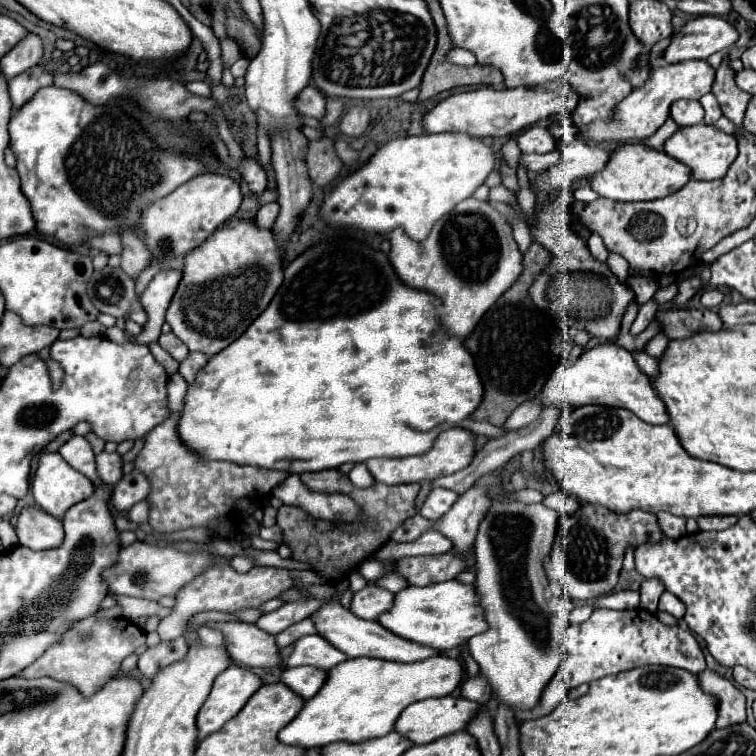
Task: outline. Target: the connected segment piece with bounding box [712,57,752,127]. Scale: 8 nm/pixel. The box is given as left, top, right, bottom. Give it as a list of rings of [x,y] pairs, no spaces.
[[[724,57],[720,69],[716,71],[712,93],[716,95],[716,99],[720,103],[722,115],[740,127],[742,115],[744,115],[746,105],[752,99],[752,95],[746,91],[740,91],[740,87],[734,83],[734,71],[728,67],[728,63],[730,63],[730,59]]]

